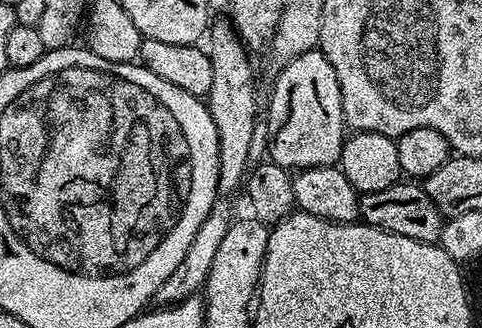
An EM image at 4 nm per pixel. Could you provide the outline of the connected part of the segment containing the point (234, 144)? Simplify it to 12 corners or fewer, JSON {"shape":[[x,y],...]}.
{"shape":[[230,19],[210,25],[217,126],[216,198],[154,303],[180,304],[206,284],[233,223],[261,116],[249,49]]}

